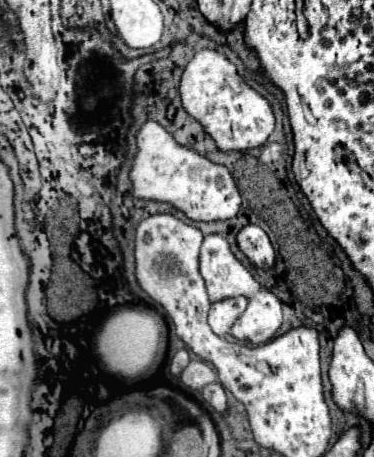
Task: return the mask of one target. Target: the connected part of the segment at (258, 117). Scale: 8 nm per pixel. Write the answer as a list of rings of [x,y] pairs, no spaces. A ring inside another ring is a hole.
[[[202,49],[192,57],[182,73],[180,97],[184,109],[204,125],[222,151],[260,147],[266,143],[276,125],[276,117],[268,99],[256,89],[248,87],[244,77],[238,73],[238,67],[216,49]]]

